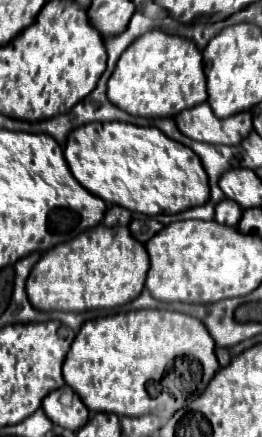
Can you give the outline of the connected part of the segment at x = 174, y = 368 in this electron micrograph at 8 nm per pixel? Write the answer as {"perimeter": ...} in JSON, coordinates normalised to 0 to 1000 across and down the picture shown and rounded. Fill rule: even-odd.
{"perimeter":[[[641,709],[458,714],[313,741],[237,856],[351,943],[588,947],[641,961],[672,938],[748,915],[840,842],[817,796],[809,769],[740,723]]]}

